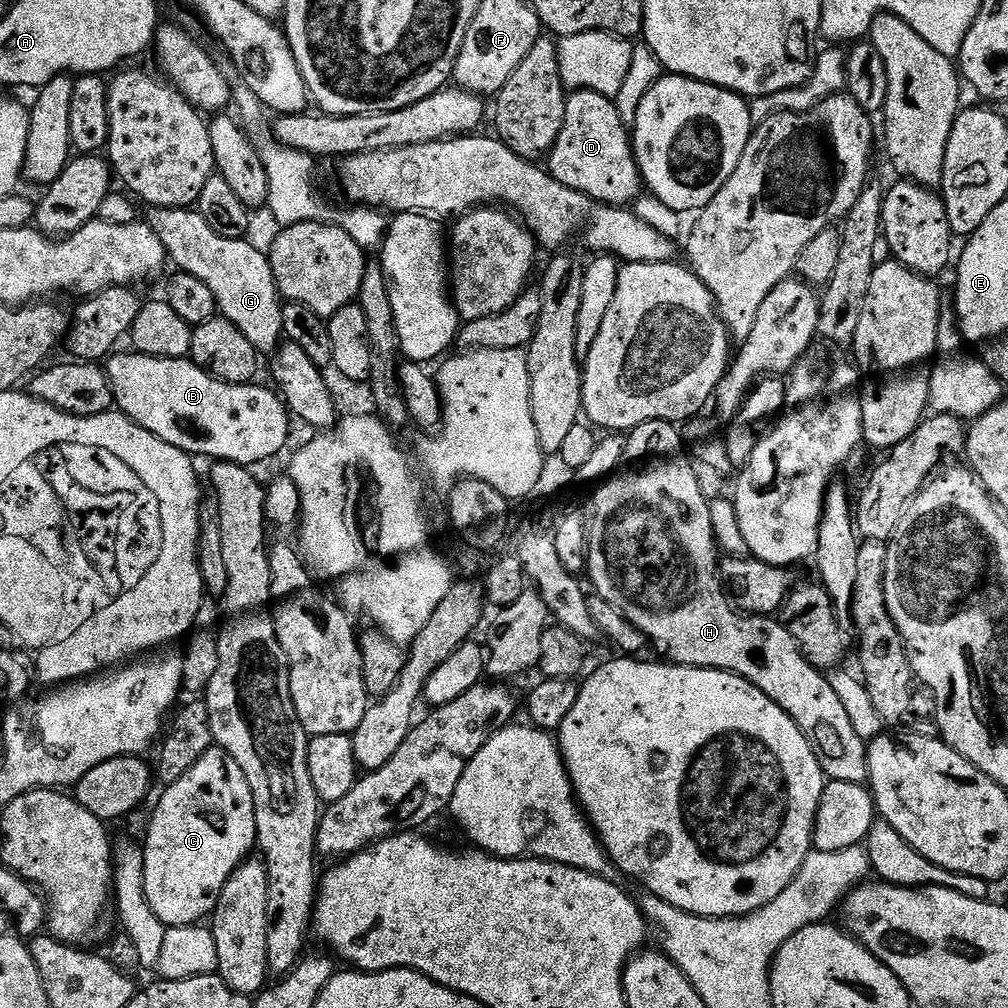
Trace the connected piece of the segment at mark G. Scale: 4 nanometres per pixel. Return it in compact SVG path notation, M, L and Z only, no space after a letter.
M154 208L151 209L150 223L152 228L158 234L158 238L164 246L164 250L169 261L172 260L176 263L175 267L181 272L186 274L194 274L194 278L202 278L202 282L206 282L206 286L210 286L210 290L214 293L216 299L216 307L219 315L226 317L230 322L234 322L234 326L238 326L238 330L242 330L242 334L246 334L246 338L250 338L250 342L256 347L257 352L261 354L275 353L277 348L282 343L282 337L284 336L284 327L282 326L282 297L280 292L276 289L276 283L274 282L274 270L270 266L267 255L262 251L259 252L254 245L251 244L251 239L245 238L242 240L235 240L234 238L222 238L222 234L214 234L214 230L210 230L210 226L206 226L206 218L202 218L202 214L199 210L193 210L192 208Z

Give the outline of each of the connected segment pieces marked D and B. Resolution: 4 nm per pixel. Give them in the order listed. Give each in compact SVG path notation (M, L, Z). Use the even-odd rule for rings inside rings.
M585 88L568 96L566 122L562 122L562 134L558 134L558 142L546 157L546 167L562 186L578 190L597 204L628 206L642 195L642 177L632 151L629 125L622 122L613 97Z
M135 350L127 351L117 351L106 360L106 371L115 407L138 426L150 430L150 434L162 438L162 442L178 446L193 458L209 456L209 461L212 462L225 460L245 466L272 460L287 446L288 431L291 430L293 421L290 419L289 408L271 387L263 388L260 382L227 384L205 372L188 358L171 360L143 356Z

